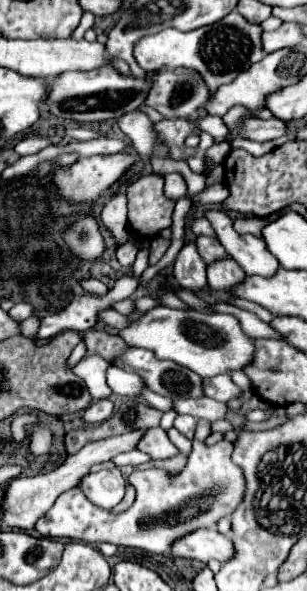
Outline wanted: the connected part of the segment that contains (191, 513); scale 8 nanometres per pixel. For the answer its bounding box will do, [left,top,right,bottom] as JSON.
[36,441,244,554]

